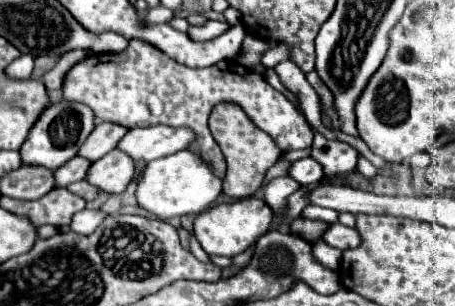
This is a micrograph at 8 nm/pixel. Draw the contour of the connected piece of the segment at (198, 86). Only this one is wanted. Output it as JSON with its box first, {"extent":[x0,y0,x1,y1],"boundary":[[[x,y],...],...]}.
{"extent":[63,41,313,177],"boundary":[[[129,41],[127,49],[121,53],[91,53],[85,59],[81,59],[79,63],[75,63],[63,79],[63,97],[69,101],[79,101],[89,105],[95,115],[97,115],[97,123],[99,121],[113,121],[125,127],[151,127],[151,125],[171,125],[171,127],[191,127],[197,133],[197,139],[191,143],[191,151],[199,153],[207,163],[211,163],[211,169],[219,175],[225,177],[225,157],[217,145],[217,141],[211,137],[207,119],[211,115],[211,109],[217,103],[235,103],[239,105],[245,115],[255,123],[255,127],[259,127],[261,131],[265,131],[267,135],[271,135],[279,149],[283,153],[293,151],[293,149],[305,149],[313,143],[313,131],[309,127],[309,123],[305,121],[305,117],[297,111],[297,107],[277,89],[273,89],[261,75],[257,75],[255,71],[247,69],[241,65],[241,69],[225,69],[221,71],[217,65],[205,67],[205,69],[191,69],[185,67],[177,61],[173,61],[171,57],[167,57],[165,53],[161,53],[159,49],[143,43],[143,41]]]}

